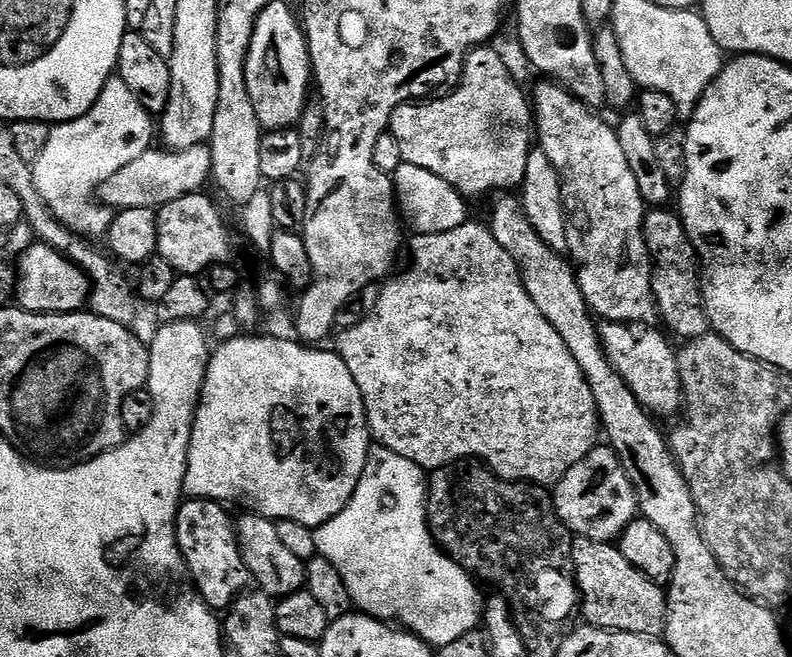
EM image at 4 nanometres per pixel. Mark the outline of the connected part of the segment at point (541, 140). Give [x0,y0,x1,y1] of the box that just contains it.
[534,82,658,325]

